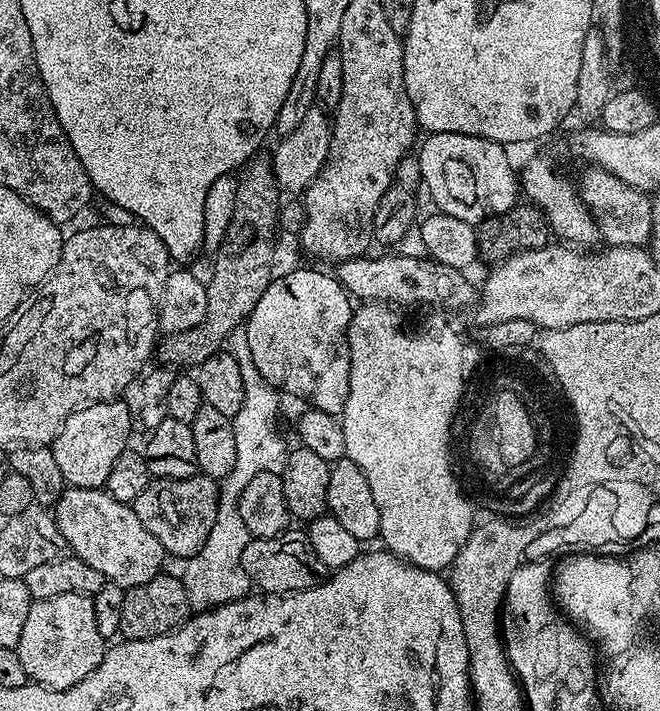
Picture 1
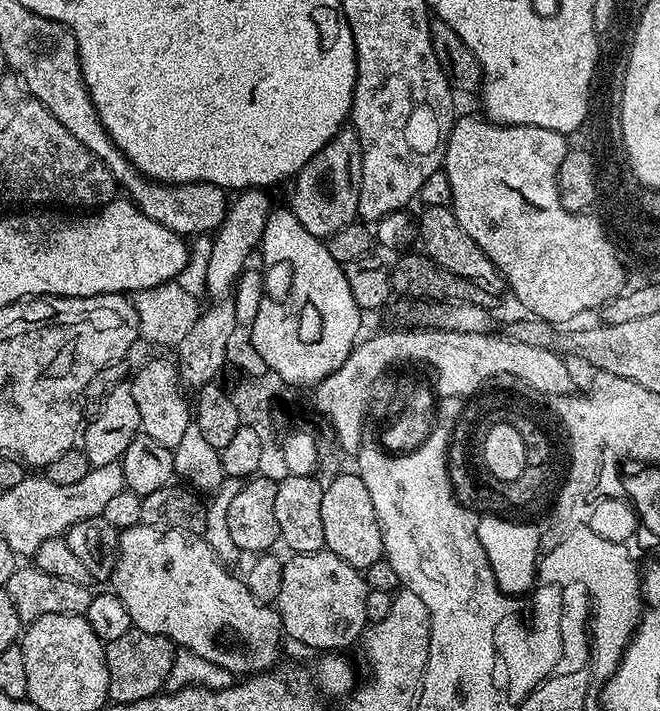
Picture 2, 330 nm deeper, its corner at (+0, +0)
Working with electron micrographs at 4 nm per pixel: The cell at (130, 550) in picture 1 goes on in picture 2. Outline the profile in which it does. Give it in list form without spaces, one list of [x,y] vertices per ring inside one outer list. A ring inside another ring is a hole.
[[[136,524],[132,528],[125,528],[119,533],[120,541],[116,546],[116,554],[112,566],[112,579],[110,581],[111,591],[115,592],[117,598],[126,606],[126,614],[130,614],[132,626],[135,631],[146,634],[162,634],[173,644],[180,648],[189,648],[198,658],[206,658],[206,662],[214,662],[222,670],[231,672],[240,678],[247,678],[257,672],[269,671],[277,663],[280,656],[280,640],[282,641],[282,629],[280,627],[280,614],[275,607],[261,604],[255,591],[248,588],[232,572],[227,572],[225,561],[216,557],[214,551],[207,542],[199,535],[180,532],[177,528],[155,528],[149,524]]]

